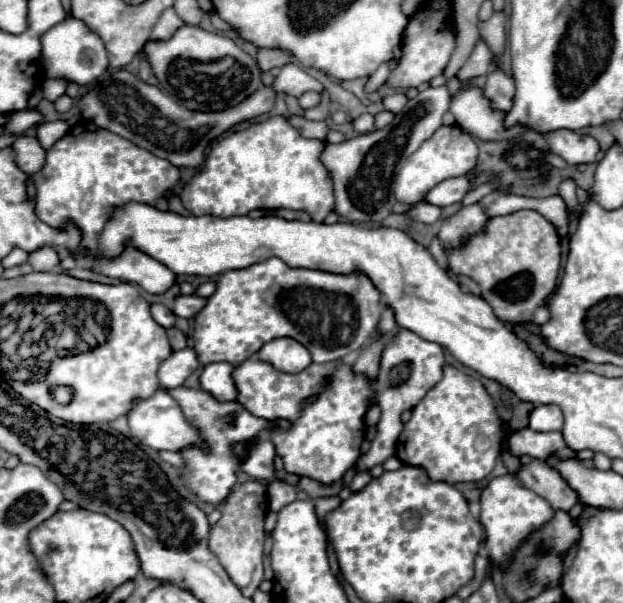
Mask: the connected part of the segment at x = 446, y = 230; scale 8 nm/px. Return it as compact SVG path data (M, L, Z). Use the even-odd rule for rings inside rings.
M478 203L460 207L460 211L456 215L452 215L450 219L446 219L442 223L442 227L438 231L438 239L444 247L456 247L456 245L464 243L470 233L482 231L486 221L488 221L488 217Z

